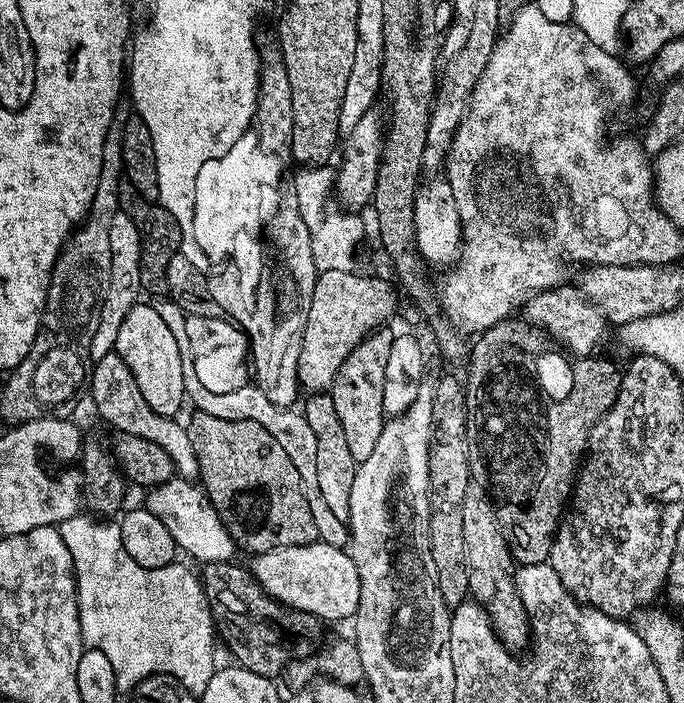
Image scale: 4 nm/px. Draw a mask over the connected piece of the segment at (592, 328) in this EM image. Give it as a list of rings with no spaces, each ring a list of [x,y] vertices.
[[[565,282],[556,288],[551,288],[545,292],[539,292],[537,296],[530,297],[522,305],[523,319],[533,324],[541,333],[553,336],[557,340],[559,347],[565,353],[573,357],[595,356],[601,351],[600,343],[604,340],[604,335],[610,331],[610,325],[603,312],[596,305],[591,304],[584,297],[579,287]]]

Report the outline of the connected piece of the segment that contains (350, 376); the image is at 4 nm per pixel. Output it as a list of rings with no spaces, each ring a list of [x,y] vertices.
[[[385,326],[371,332],[342,362],[338,374],[332,379],[330,395],[334,410],[342,421],[342,431],[346,434],[346,443],[350,445],[350,454],[359,462],[374,454],[374,445],[378,443],[378,434],[382,434],[386,423],[384,411],[384,379],[386,362],[390,359],[390,346],[394,335],[393,329]]]

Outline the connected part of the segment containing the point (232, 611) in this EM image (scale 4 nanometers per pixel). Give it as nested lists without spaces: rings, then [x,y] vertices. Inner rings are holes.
[[[223,560],[204,564],[202,570],[204,597],[208,600],[213,621],[239,667],[276,678],[293,660],[303,659],[315,651],[323,627],[315,615],[273,600],[260,588],[251,571],[247,567],[239,568],[236,562]]]

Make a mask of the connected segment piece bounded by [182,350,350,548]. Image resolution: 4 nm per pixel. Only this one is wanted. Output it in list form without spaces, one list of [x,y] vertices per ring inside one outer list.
[[[186,350],[182,351],[182,378],[187,399],[192,400],[192,408],[197,412],[214,414],[214,418],[225,416],[241,416],[243,420],[258,422],[258,426],[266,426],[278,442],[282,442],[282,450],[290,454],[290,462],[294,462],[294,470],[300,475],[300,487],[304,489],[304,497],[310,506],[310,514],[314,514],[316,535],[321,541],[335,548],[344,548],[349,543],[348,526],[330,511],[330,506],[322,502],[322,490],[318,490],[318,441],[314,439],[314,430],[310,430],[310,422],[299,411],[292,408],[280,408],[255,383],[249,382],[238,390],[230,390],[230,394],[210,394],[202,382],[198,382],[198,374],[194,374],[194,358]]]

